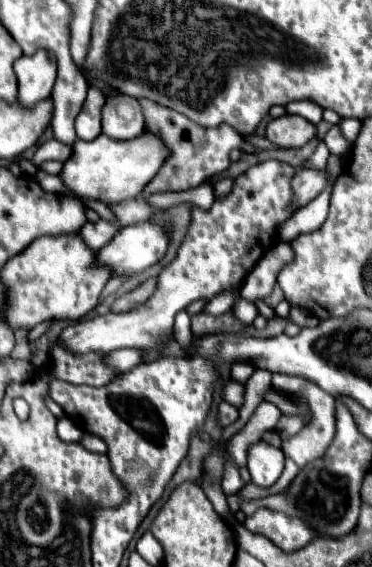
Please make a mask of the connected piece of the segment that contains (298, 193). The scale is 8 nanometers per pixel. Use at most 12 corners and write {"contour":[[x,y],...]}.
{"contour":[[298,170],[290,186],[296,212],[326,186],[326,172]]}

